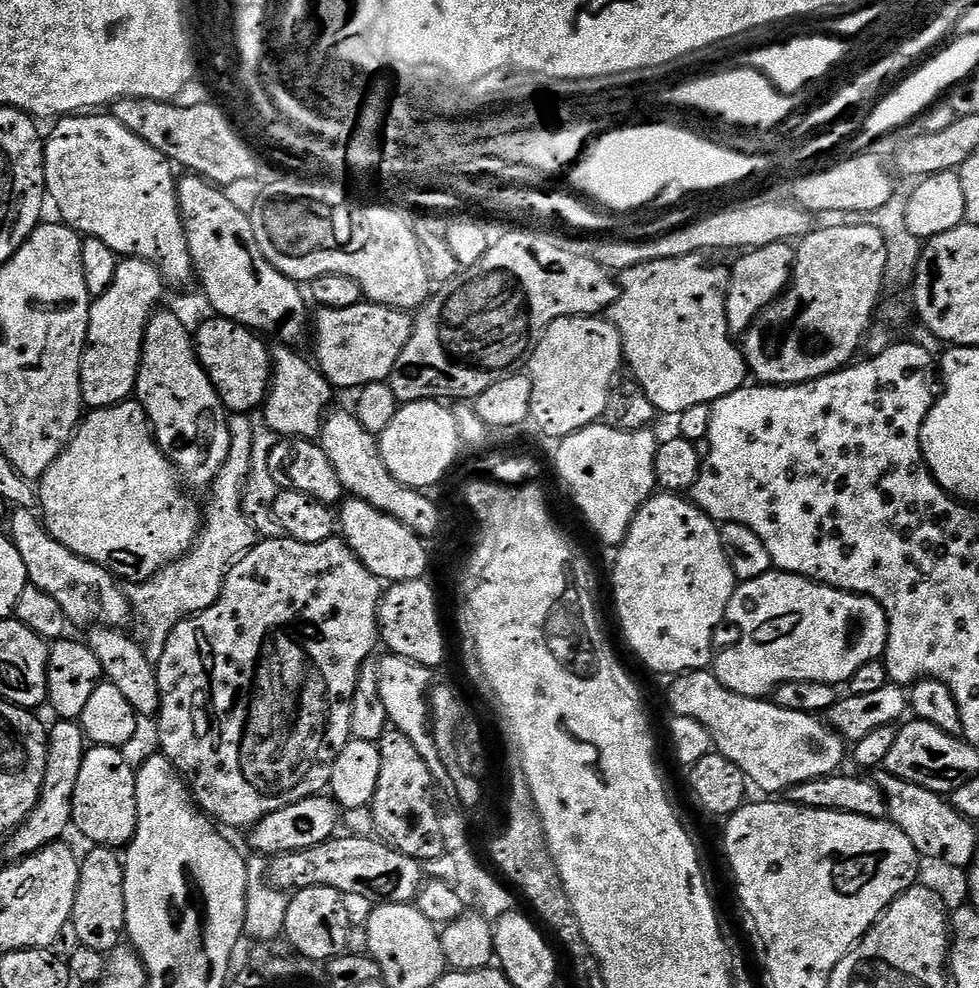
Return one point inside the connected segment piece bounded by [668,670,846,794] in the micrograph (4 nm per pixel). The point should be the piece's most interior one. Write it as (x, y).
(776, 749)

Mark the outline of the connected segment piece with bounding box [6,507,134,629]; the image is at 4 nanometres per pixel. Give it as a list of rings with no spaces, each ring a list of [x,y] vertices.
[[[13,507],[11,512],[12,517],[8,520],[6,532],[18,554],[22,554],[22,562],[26,562],[28,583],[38,586],[38,590],[46,590],[50,598],[57,600],[69,625],[84,624],[83,626],[122,629],[129,627],[128,619],[131,621],[134,616],[132,601],[129,593],[119,588],[121,585],[117,577],[107,568],[98,566],[62,546],[62,542],[49,534],[43,519],[37,513],[35,516],[32,508]]]

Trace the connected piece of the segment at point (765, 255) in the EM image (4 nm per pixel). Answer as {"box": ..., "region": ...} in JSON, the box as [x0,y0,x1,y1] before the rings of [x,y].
{"box":[726,243,794,334],"region":[[[791,243],[767,244],[761,248],[745,251],[736,265],[731,265],[728,277],[728,297],[726,298],[726,322],[733,334],[747,332],[756,315],[769,308],[780,296],[784,295],[792,279],[794,248]]]}

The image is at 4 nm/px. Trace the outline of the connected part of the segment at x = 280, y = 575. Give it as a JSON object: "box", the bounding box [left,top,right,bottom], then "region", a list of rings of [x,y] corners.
{"box":[156,538,382,830],"region":[[[264,538],[230,569],[222,594],[218,602],[214,602],[214,606],[188,617],[187,620],[180,620],[178,626],[174,626],[162,658],[156,665],[160,691],[159,751],[184,777],[196,803],[213,821],[248,830],[266,814],[282,810],[299,800],[319,796],[331,785],[332,764],[352,739],[350,714],[360,667],[364,660],[373,655],[376,644],[378,648],[381,595],[382,581],[370,574],[366,566],[362,566],[352,547],[342,538],[313,544],[287,538]]]}

